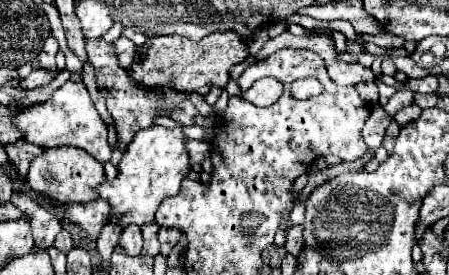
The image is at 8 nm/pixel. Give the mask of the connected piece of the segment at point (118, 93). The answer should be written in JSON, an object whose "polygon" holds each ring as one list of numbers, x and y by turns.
{"polygon":[[89,40,87,54,89,54,89,62,95,68,97,86,107,100,107,110,115,120,119,142,131,142,137,130,141,130,143,126,151,126,151,122,155,122,157,116,169,116,177,104,189,100,187,92,161,90,161,88,145,90,145,86,137,86,133,82,133,78,129,78,129,70,119,66,119,58,117,58,113,44,109,44,105,40]]}

